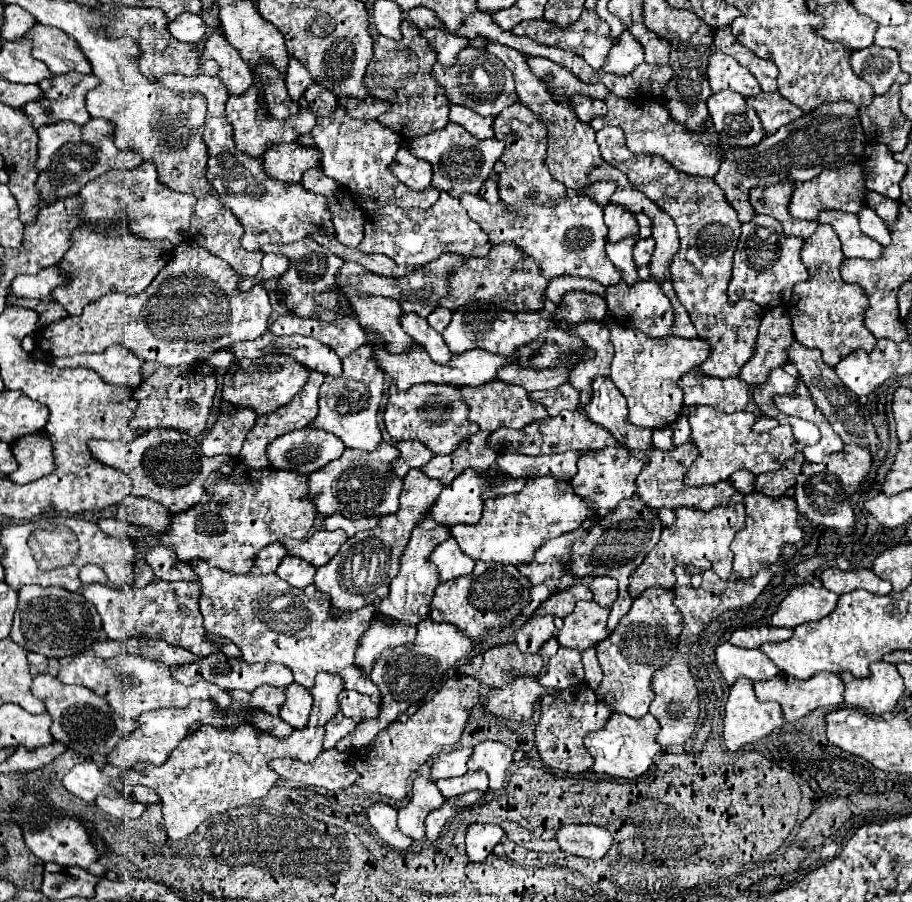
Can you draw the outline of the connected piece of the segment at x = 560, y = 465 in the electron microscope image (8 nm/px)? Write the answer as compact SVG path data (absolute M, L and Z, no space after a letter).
M564 452L552 456L524 456L524 454L500 454L496 464L512 478L530 476L554 476L560 480L572 480L576 474L576 462L580 452Z

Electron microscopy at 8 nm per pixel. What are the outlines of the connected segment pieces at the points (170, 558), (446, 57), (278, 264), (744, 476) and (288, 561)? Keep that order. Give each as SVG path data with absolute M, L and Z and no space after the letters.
M148 546L150 552L144 556L146 564L152 568L156 578L162 580L186 580L186 582L196 582L198 576L192 570L190 564L180 562L174 548L170 546Z
M428 28L420 34L430 42L434 52L438 54L438 62L442 62L444 66L452 66L458 60L458 52L464 50L468 44L466 38L454 36L442 28Z
M268 252L268 254L264 254L264 258L262 258L262 268L260 268L260 272L258 272L256 276L252 276L252 278L242 278L240 290L248 290L250 286L254 286L254 284L258 284L258 282L276 278L276 276L284 274L288 268L290 268L290 258L286 258L284 254Z
M738 470L730 476L730 484L736 488L736 492L740 494L750 494L754 490L754 474L752 472L744 472L744 470Z
M286 556L280 562L276 574L282 576L284 580L288 580L294 588L304 588L304 586L308 586L308 584L314 582L316 568L310 566L306 560L298 558L298 556Z

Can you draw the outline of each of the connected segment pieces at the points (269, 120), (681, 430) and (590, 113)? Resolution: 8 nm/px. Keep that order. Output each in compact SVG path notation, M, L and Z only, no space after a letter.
M250 86L250 90L246 90L240 96L230 96L226 102L226 118L234 126L234 142L236 142L238 150L242 150L250 156L262 156L270 146L274 146L278 142L298 140L300 136L310 134L310 130L316 124L316 114L310 110L304 96L300 96L300 100L298 100L298 112L294 116L290 116L288 120L276 120L270 114L266 114L264 118L258 118L258 110L260 110L260 104L258 104L256 86Z
M682 414L674 424L672 424L672 430L674 430L674 444L684 444L684 442L692 442L690 438L690 424L688 424L688 416Z
M574 94L572 102L574 102L574 112L578 114L580 122L590 122L594 116L604 116L608 112L604 100L598 100L592 96Z

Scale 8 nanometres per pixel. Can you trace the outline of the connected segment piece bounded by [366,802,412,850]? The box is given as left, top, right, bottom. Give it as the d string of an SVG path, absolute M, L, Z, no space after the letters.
M374 804L368 808L368 820L370 824L374 826L374 830L380 834L380 838L390 844L392 848L398 848L398 850L406 850L410 844L412 844L412 838L402 834L398 830L398 810L394 806L388 806L388 804Z

